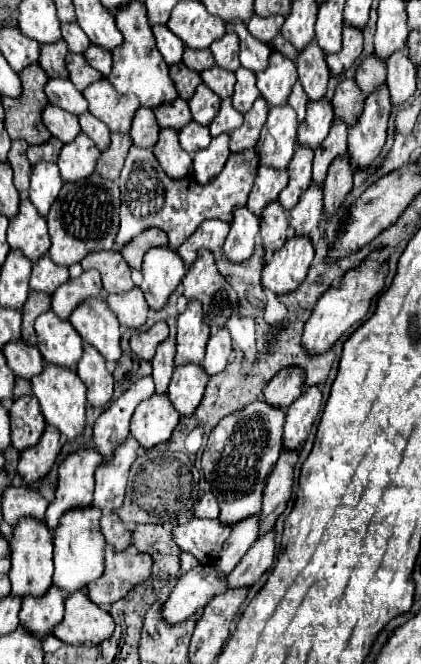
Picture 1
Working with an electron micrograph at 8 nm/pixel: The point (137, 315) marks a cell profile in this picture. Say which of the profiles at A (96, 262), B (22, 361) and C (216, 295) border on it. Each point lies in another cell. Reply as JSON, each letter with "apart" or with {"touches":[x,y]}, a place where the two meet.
{"A":{"touches":[119,293]},"B":"apart","C":"apart"}

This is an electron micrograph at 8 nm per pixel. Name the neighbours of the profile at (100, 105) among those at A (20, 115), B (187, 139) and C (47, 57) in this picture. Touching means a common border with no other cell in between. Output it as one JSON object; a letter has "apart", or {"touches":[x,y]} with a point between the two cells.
{"A":"apart","B":"apart","C":"apart"}

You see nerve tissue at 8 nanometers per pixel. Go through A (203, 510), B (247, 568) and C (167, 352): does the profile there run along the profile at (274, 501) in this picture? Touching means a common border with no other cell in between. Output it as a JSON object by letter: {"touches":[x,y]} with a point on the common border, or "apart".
{"A":"apart","B":{"touches":[265,533]},"C":"apart"}

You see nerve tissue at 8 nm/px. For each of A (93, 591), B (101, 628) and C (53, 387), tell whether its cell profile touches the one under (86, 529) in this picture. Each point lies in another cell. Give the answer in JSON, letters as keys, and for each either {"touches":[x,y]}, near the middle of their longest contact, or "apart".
{"A":{"touches":[103,568]},"B":{"touches":[75,592]},"C":"apart"}

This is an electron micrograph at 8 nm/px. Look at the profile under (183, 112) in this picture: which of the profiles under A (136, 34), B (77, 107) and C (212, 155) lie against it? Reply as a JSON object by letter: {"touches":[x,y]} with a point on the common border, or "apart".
{"A":{"touches":[165,102]},"B":"apart","C":"apart"}

